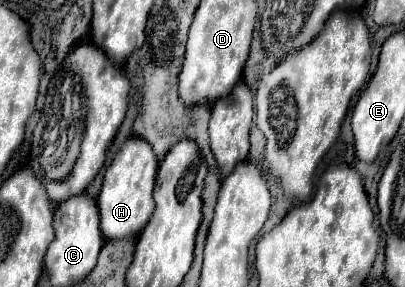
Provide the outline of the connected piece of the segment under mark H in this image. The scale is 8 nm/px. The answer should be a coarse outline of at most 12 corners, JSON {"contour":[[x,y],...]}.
{"contour":[[128,138],[98,196],[106,238],[138,236],[154,212],[158,158]]}

